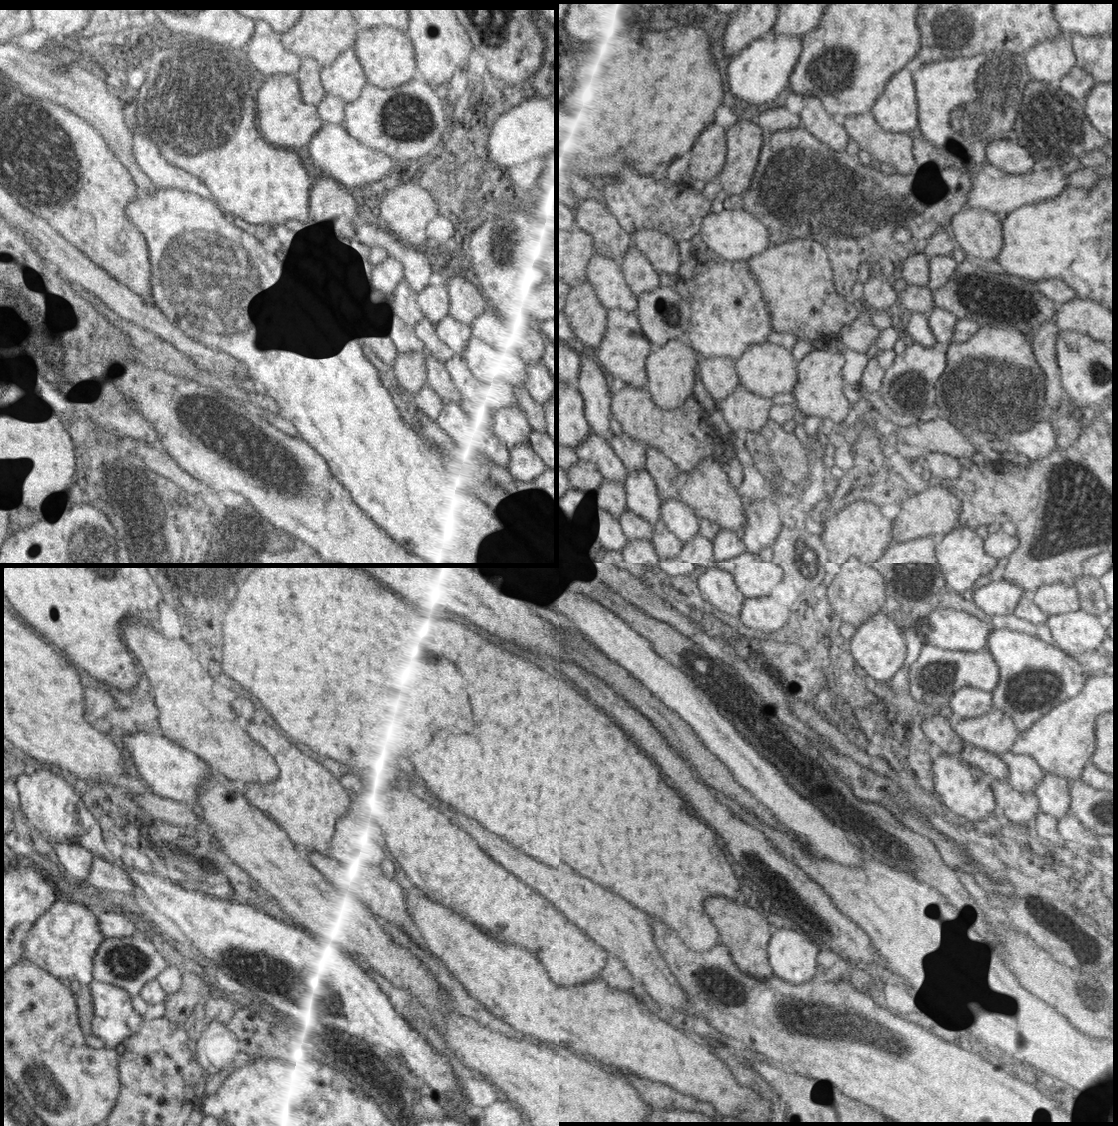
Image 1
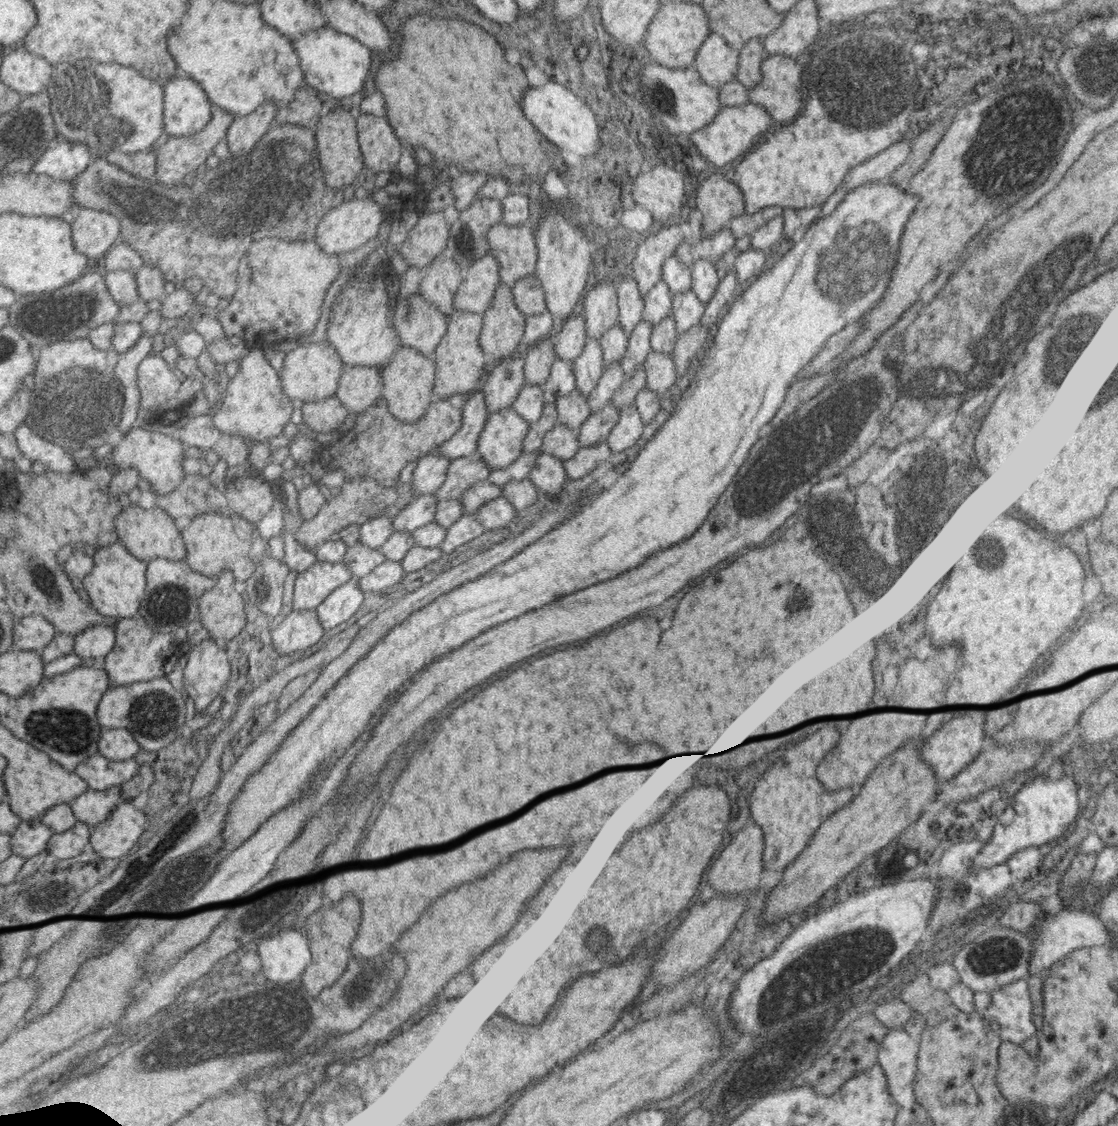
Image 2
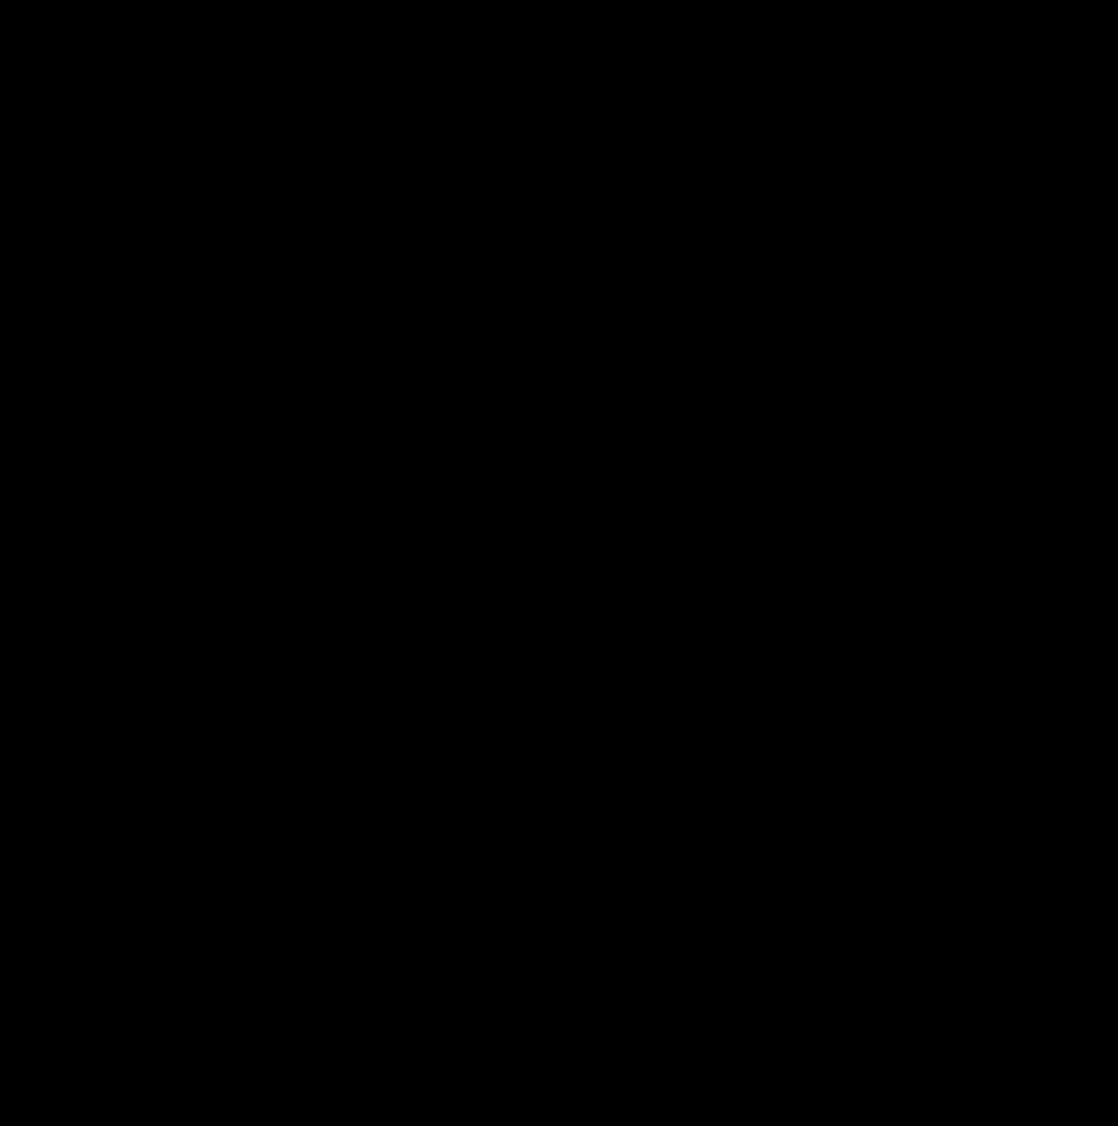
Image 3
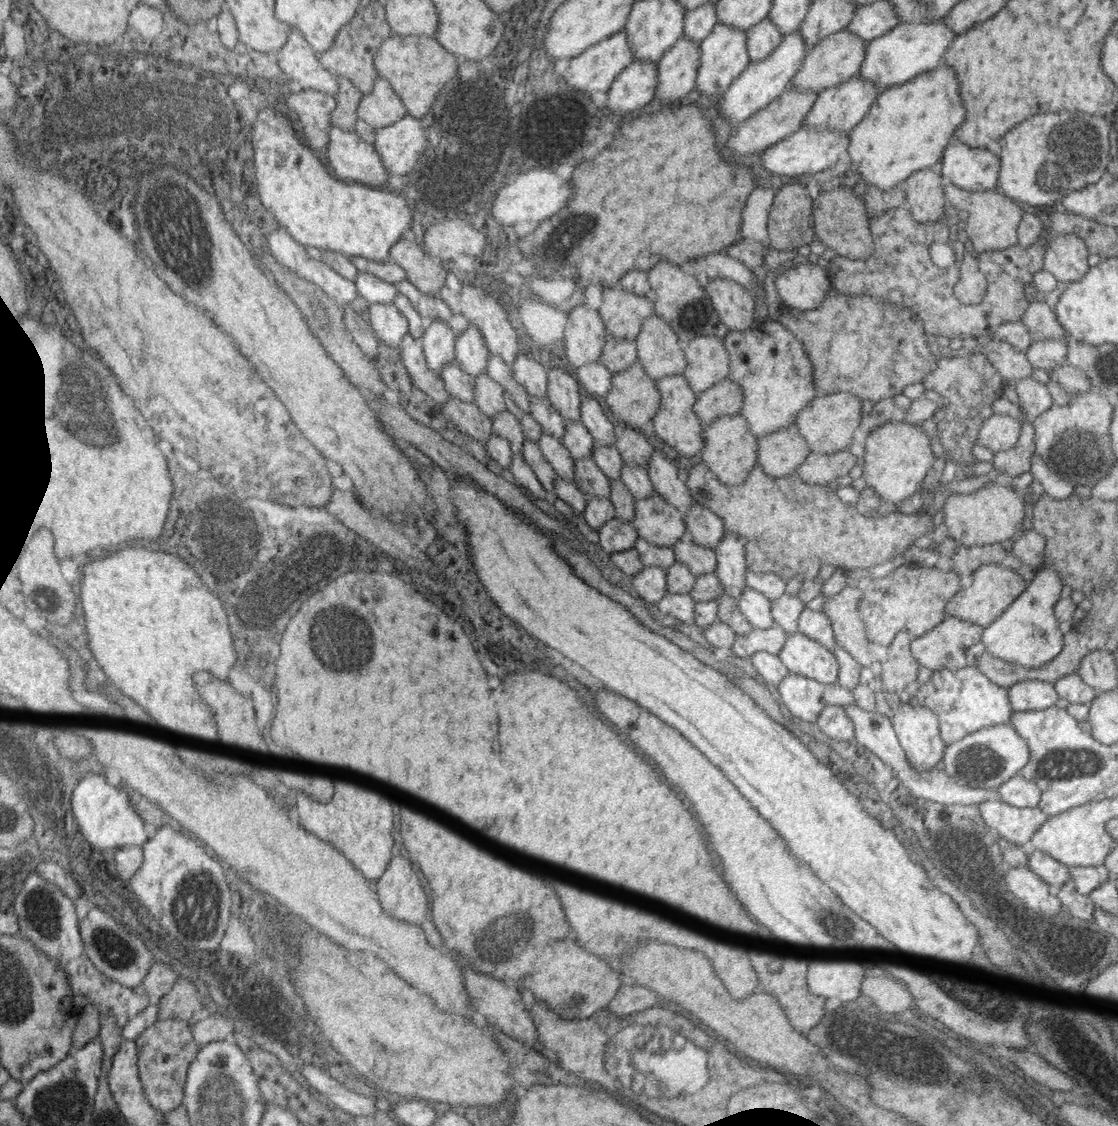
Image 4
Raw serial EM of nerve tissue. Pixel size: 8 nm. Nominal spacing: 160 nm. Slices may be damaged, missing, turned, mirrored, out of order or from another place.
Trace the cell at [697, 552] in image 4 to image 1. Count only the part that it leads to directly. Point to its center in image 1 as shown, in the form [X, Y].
[597, 449]

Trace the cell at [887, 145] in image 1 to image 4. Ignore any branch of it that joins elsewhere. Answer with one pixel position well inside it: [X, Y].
[994, 217]

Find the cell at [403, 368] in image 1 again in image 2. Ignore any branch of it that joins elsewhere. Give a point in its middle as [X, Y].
[659, 369]

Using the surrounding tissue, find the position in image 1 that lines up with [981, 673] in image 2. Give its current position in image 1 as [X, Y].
[110, 665]

